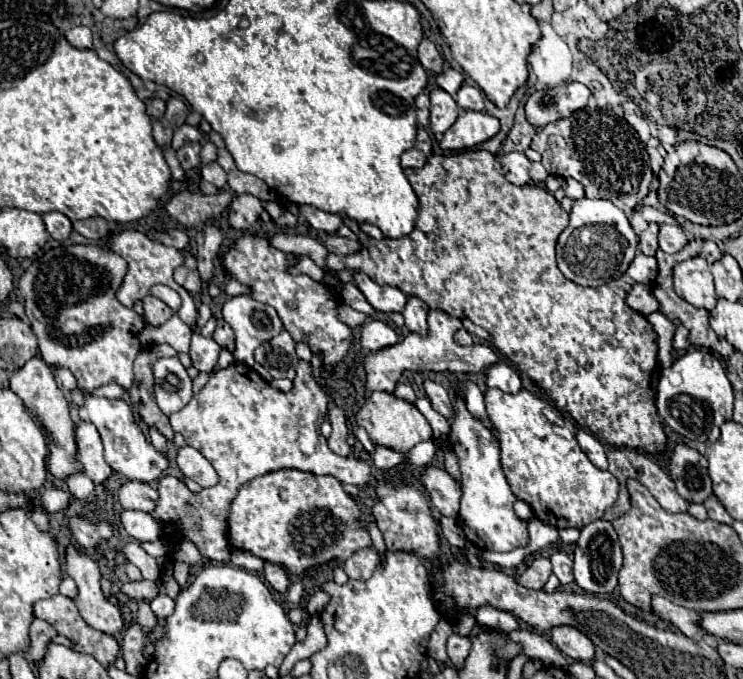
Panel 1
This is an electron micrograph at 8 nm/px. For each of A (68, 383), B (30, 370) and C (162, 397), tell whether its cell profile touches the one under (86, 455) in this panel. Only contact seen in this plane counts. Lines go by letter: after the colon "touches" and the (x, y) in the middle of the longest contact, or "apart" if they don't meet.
A: apart
B: touches (78, 447)
C: apart

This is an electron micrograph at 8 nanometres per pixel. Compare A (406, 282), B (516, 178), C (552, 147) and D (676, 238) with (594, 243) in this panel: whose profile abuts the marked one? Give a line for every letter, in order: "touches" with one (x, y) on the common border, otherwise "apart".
A: touches (563, 273)
B: apart
C: touches (611, 203)
D: apart

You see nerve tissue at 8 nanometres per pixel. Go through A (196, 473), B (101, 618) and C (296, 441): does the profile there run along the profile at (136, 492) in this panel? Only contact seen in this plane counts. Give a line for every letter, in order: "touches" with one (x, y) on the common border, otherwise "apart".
A: apart
B: apart
C: touches (157, 498)

